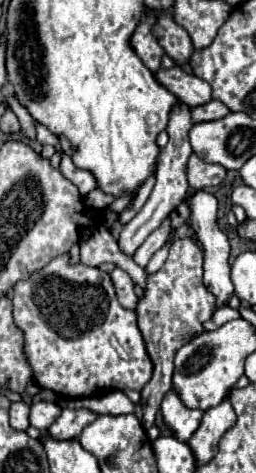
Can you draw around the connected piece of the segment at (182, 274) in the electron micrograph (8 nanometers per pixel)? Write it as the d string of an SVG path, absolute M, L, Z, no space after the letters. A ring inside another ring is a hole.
M176 239L170 247L170 255L162 265L162 269L154 275L148 275L144 299L140 299L136 307L138 327L146 343L146 353L154 365L152 379L140 391L140 403L144 407L142 417L144 429L150 429L154 425L156 411L160 409L164 395L172 389L170 375L174 371L174 355L178 347L188 343L194 335L200 335L204 331L202 323L208 321L212 313L214 313L214 295L210 295L210 291L202 287L202 249L190 239ZM154 327L160 327L156 339L152 337Z

